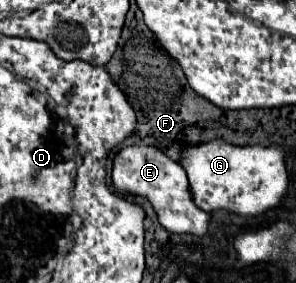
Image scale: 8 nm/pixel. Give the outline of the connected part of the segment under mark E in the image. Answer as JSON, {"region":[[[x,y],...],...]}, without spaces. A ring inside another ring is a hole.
{"region":[[[129,145],[121,149],[113,159],[113,187],[117,193],[145,197],[159,219],[159,225],[165,227],[171,235],[195,235],[195,237],[207,237],[209,235],[209,221],[211,217],[195,207],[189,195],[189,181],[179,167],[165,151],[153,145]]]}

